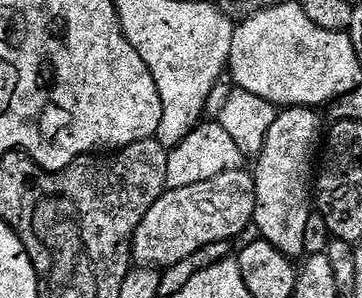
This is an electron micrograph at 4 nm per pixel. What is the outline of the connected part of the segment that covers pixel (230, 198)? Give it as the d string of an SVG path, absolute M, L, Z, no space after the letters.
M244 168L228 170L213 179L202 180L201 183L190 184L189 187L177 190L165 189L164 195L154 203L150 212L138 224L136 234L132 238L132 257L137 263L151 264L156 268L167 268L178 264L178 260L186 260L194 252L206 248L206 244L215 242L231 243L247 226L253 225L256 217L256 179Z

